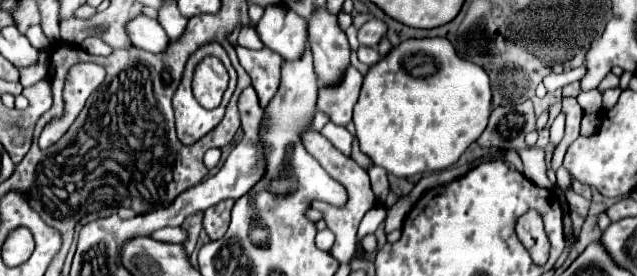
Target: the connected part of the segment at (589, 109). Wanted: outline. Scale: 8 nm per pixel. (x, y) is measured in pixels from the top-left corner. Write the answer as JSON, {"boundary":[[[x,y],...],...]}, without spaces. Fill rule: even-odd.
{"boundary":[[[599,90],[581,92],[577,96],[577,102],[583,108],[583,112],[587,112],[587,114],[599,114],[601,112],[601,92]]]}

